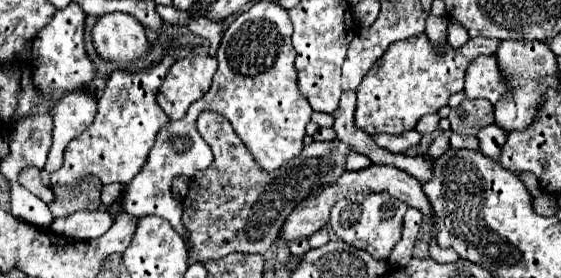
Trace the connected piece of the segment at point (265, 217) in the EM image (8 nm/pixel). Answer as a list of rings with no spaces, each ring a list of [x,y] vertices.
[[[201,112],[197,118],[197,130],[211,146],[215,162],[193,176],[187,200],[183,200],[183,224],[191,242],[189,262],[215,260],[231,252],[267,252],[277,240],[291,210],[307,198],[307,194],[319,190],[319,186],[339,180],[347,170],[347,156],[353,152],[353,146],[343,140],[313,142],[303,148],[299,158],[287,162],[283,170],[263,174],[263,170],[255,166],[251,154],[247,154],[247,148],[239,142],[237,134],[231,130],[227,118],[215,112]]]

